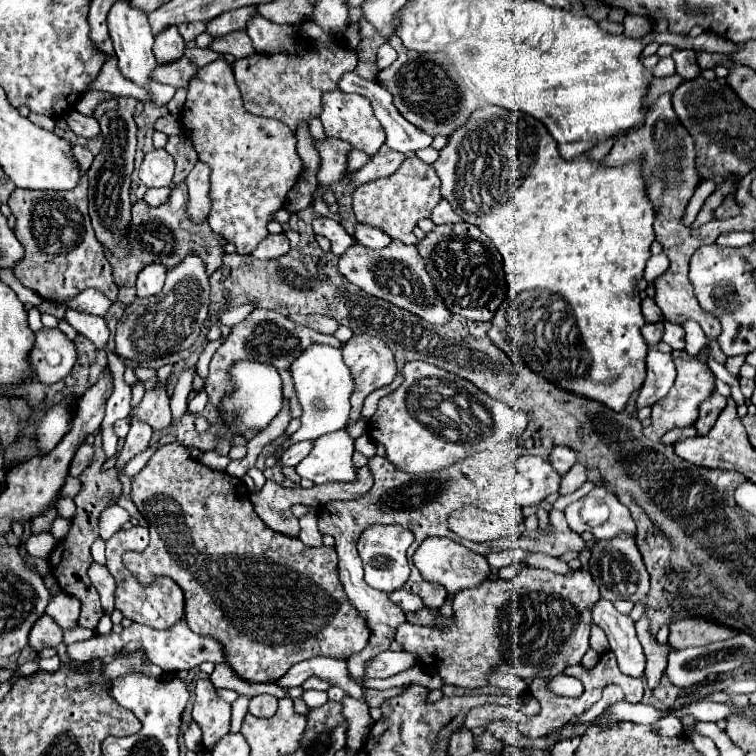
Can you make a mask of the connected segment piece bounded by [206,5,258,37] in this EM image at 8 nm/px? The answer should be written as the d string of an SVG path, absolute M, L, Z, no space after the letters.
M254 5L250 7L242 7L242 9L234 9L234 11L226 11L222 15L218 15L216 19L212 19L208 25L206 25L206 31L212 35L212 37L222 37L222 35L228 35L232 31L240 31L240 29L246 29L248 21L258 13L258 9Z

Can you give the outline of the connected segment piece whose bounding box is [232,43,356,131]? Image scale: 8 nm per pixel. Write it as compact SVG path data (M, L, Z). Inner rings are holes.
M332 43L330 47L308 47L300 55L260 55L254 53L246 59L236 59L234 75L242 93L244 107L260 117L274 117L284 121L296 131L300 119L308 121L312 115L322 111L322 93L336 89L336 81L342 73L356 69L356 53ZM280 65L280 69L278 69Z

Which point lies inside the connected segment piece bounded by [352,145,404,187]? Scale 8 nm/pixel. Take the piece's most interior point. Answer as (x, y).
(385, 162)

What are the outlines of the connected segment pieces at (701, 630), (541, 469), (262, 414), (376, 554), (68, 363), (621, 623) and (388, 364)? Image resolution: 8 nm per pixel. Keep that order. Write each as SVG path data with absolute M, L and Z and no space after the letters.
M680 619L678 623L670 625L668 645L672 649L686 649L708 645L714 641L724 641L734 635L736 631L718 623L702 623L702 619Z
M520 457L516 461L516 479L512 485L514 497L522 507L530 507L558 491L560 475L542 457Z
M236 361L228 377L234 385L234 391L230 395L224 395L220 399L220 423L226 425L226 433L218 435L214 451L218 455L228 455L232 441L240 437L244 431L264 431L268 423L278 415L282 409L282 379L278 375L278 369L268 363L258 363L258 361Z
M372 525L358 539L358 555L364 563L364 579L370 587L384 593L392 593L404 587L410 577L410 567L406 559L406 549L412 545L414 535L398 525Z
M42 329L36 333L36 343L28 359L36 369L32 379L52 385L72 371L76 363L76 347L60 329Z
M600 599L594 607L594 623L604 629L610 649L618 657L620 671L628 677L644 677L646 655L638 643L630 615L618 613L610 601Z
M354 335L346 343L346 347L342 349L342 357L344 357L344 363L350 367L350 375L354 379L354 391L350 395L352 411L350 411L350 419L346 423L346 427L348 427L348 425L352 425L352 423L358 421L364 397L370 395L374 389L390 385L394 381L394 377L396 377L396 363L394 363L394 355L386 347L386 343L382 343L382 339L372 337L372 335Z

